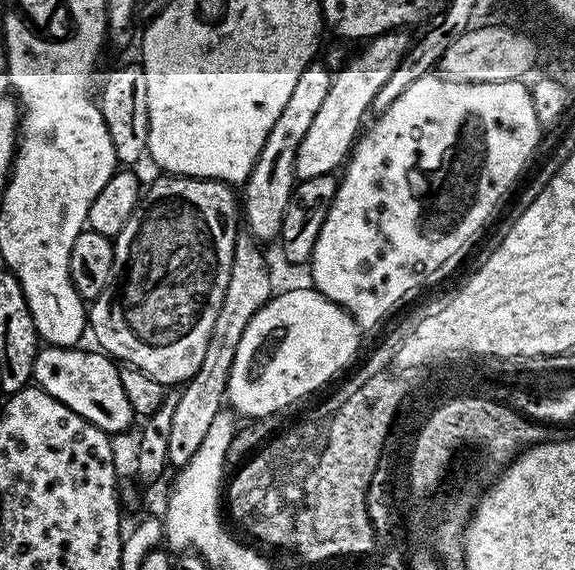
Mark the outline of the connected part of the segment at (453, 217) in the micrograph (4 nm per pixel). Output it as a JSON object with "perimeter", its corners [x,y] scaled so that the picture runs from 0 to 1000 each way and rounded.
{"perimeter":[[[748,130],[715,144],[715,151],[708,151],[708,158],[701,158],[701,165],[694,165],[694,172],[687,172],[687,179],[680,179],[680,186],[670,198],[654,205],[647,214],[650,218],[643,216],[621,251],[614,254],[614,265],[591,304],[586,339],[569,368],[565,388],[555,404],[555,418],[548,418],[548,439],[534,465],[534,475],[544,482],[543,504],[576,530],[583,530],[607,547],[623,575],[635,586],[642,586],[642,581],[703,519],[711,519],[723,505],[736,504],[779,456],[791,454],[828,418],[830,405],[843,391],[847,391],[845,395],[852,391],[854,381],[866,370],[868,360],[894,335],[896,325],[908,314],[906,300],[918,291],[920,279],[925,277],[927,265],[932,263],[934,251],[944,239],[937,207],[930,207],[930,179],[922,149],[906,140],[791,144],[781,142],[765,130]]]}

